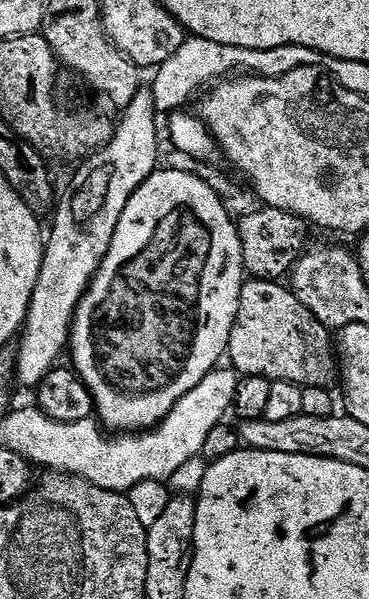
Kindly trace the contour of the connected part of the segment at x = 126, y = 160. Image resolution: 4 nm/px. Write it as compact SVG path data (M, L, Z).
M142 87L138 90L135 95L135 99L130 105L125 108L125 110L120 114L121 122L118 120L116 122L115 128L113 130L113 138L107 142L107 144L99 150L98 153L94 153L91 157L86 157L84 161L80 162L77 174L74 175L73 178L69 181L69 190L66 191L65 194L60 194L59 200L55 205L55 212L52 214L51 222L53 221L53 230L48 230L47 240L45 242L45 258L43 259L43 263L41 264L41 274L39 275L39 283L35 287L35 291L33 292L33 298L31 299L31 303L29 304L29 314L25 316L25 323L23 326L23 332L20 334L19 342L21 341L21 345L19 344L19 348L17 349L17 376L16 380L18 382L21 381L25 385L30 385L30 387L36 387L40 385L41 380L45 378L47 374L50 373L51 370L55 368L58 364L57 361L61 357L61 352L66 352L68 343L69 343L69 334L73 328L73 316L75 315L75 311L77 310L78 303L83 299L83 295L89 289L89 284L92 283L93 277L99 271L99 267L103 263L103 259L107 255L107 251L111 247L111 239L115 235L115 227L119 227L119 219L123 215L123 211L127 207L127 203L131 199L131 195L135 192L138 187L140 187L143 182L146 181L149 176L153 173L157 172L159 168L159 162L157 162L157 120L159 120L159 114L157 112L157 108L155 107L155 99L153 98L153 90L149 87Z

